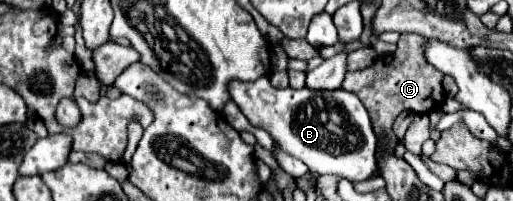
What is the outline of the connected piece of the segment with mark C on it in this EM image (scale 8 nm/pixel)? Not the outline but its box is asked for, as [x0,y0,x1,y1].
[342,34,446,146]

